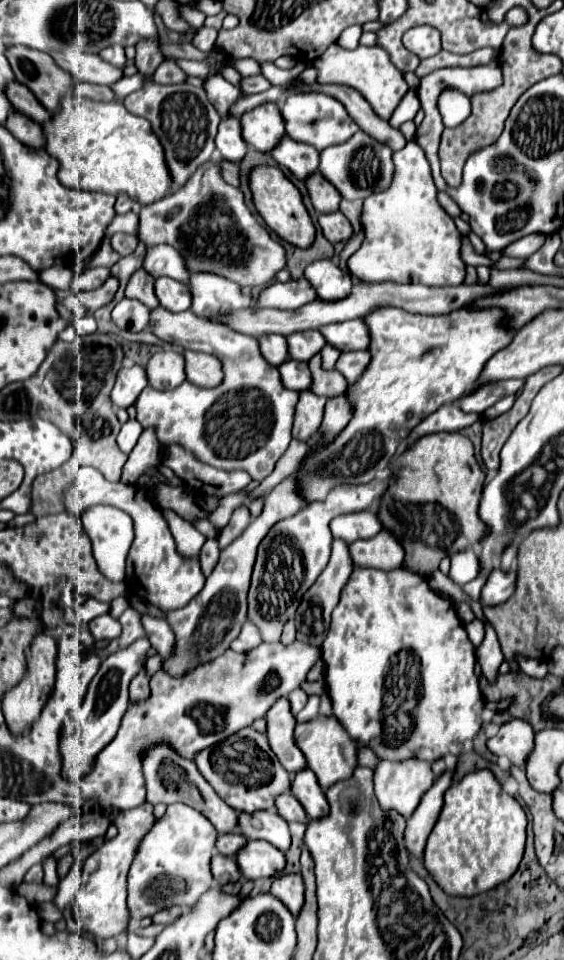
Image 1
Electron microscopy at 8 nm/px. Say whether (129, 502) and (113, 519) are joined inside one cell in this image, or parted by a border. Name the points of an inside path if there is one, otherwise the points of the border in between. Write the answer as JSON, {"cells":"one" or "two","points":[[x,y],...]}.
{"cells":"two","points":[[79,517],[95,505],[115,506],[130,515],[130,518],[133,520],[135,538],[127,558],[126,579],[124,583]]}

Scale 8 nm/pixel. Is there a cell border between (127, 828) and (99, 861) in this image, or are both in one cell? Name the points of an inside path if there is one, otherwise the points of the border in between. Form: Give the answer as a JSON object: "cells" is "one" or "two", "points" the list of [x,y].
{"cells":"one","points":[[119,852]]}

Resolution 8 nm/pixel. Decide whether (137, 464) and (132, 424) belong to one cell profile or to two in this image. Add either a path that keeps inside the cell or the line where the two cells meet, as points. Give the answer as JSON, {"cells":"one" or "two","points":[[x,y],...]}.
{"cells":"two","points":[[127,455],[130,455],[130,452],[134,450],[135,445],[138,443],[140,434],[143,432],[143,429]]}

